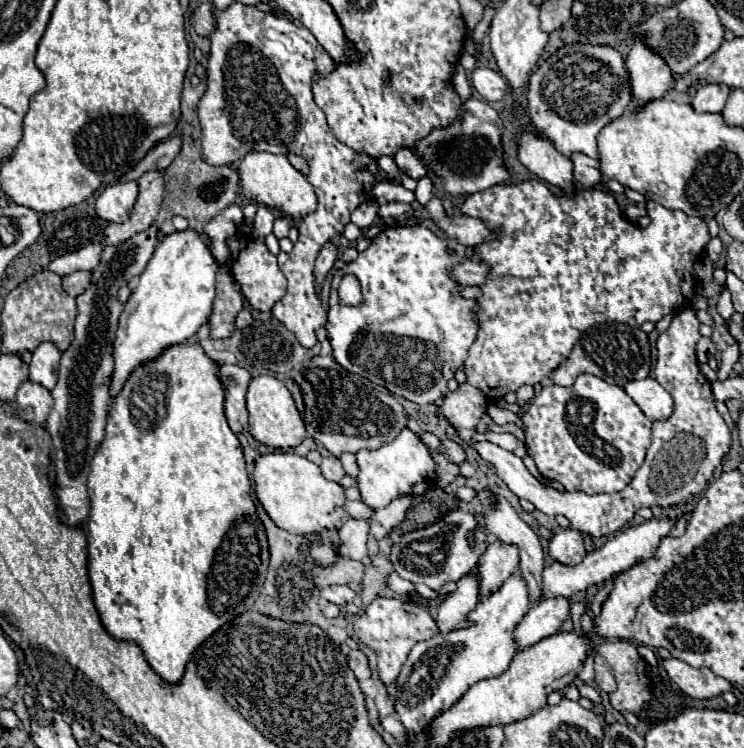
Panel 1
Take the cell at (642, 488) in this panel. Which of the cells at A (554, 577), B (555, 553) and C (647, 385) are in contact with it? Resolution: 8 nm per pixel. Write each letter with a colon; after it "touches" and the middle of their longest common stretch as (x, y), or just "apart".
A: touches (619, 530)
B: touches (577, 530)
C: touches (669, 394)

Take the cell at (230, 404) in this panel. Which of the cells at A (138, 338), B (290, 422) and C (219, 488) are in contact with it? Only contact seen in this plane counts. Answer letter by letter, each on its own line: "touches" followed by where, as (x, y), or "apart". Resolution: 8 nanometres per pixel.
A: apart
B: touches (245, 403)
C: touches (223, 399)

